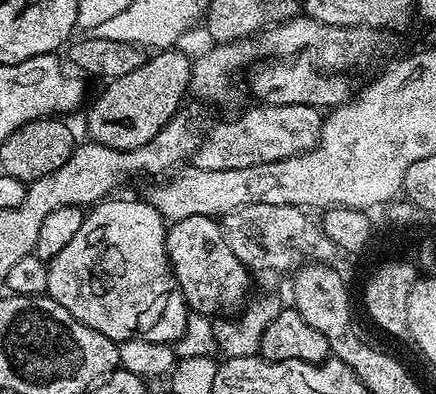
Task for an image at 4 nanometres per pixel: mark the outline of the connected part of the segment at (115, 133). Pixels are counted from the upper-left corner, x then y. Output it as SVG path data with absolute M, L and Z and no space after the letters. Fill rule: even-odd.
M180 49L160 50L150 56L144 64L128 72L127 75L112 78L101 95L94 101L87 113L88 138L100 143L101 146L113 150L134 150L145 146L170 121L182 105L185 93L188 94L190 75L192 73L192 58L187 57Z

